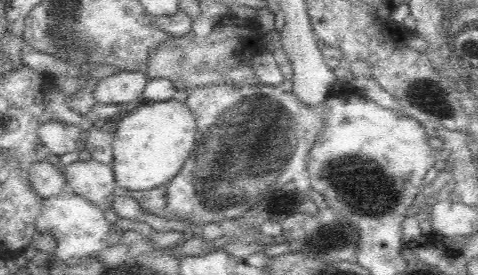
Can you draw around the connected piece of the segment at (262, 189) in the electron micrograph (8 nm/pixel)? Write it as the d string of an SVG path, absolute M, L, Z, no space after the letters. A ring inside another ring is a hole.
M259 82L241 86L212 84L192 91L188 95L186 105L192 109L196 117L198 133L196 133L194 151L182 165L182 171L170 180L170 187L167 185L165 217L168 214L173 215L174 217L168 220L184 221L191 228L194 225L203 228L204 225L211 223L224 226L232 219L243 215L247 207L253 207L254 203L258 203L262 195L265 197L290 181L301 181L310 159L310 149L323 128L328 104L327 98L312 107L300 101L292 92L284 92L282 88L268 84L260 85ZM226 147L236 147L234 151L234 157L238 157L234 167L236 171L228 167L230 155L226 155Z

